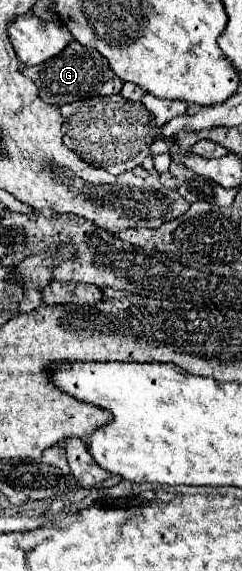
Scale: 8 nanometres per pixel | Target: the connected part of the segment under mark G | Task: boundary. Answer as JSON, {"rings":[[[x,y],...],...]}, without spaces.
{"rings":[[[73,40],[61,54],[35,66],[31,76],[39,88],[39,96],[53,106],[75,102],[89,96],[109,96],[121,90],[121,78],[115,76],[107,60],[97,50],[89,50],[87,46],[81,46],[77,40]]]}

